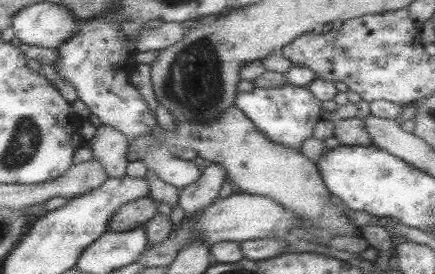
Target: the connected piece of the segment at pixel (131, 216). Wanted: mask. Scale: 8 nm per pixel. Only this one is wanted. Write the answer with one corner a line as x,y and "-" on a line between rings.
149,197
129,202
112,215
107,231
121,233
129,229
145,228
146,222
158,214
157,204
155,200

